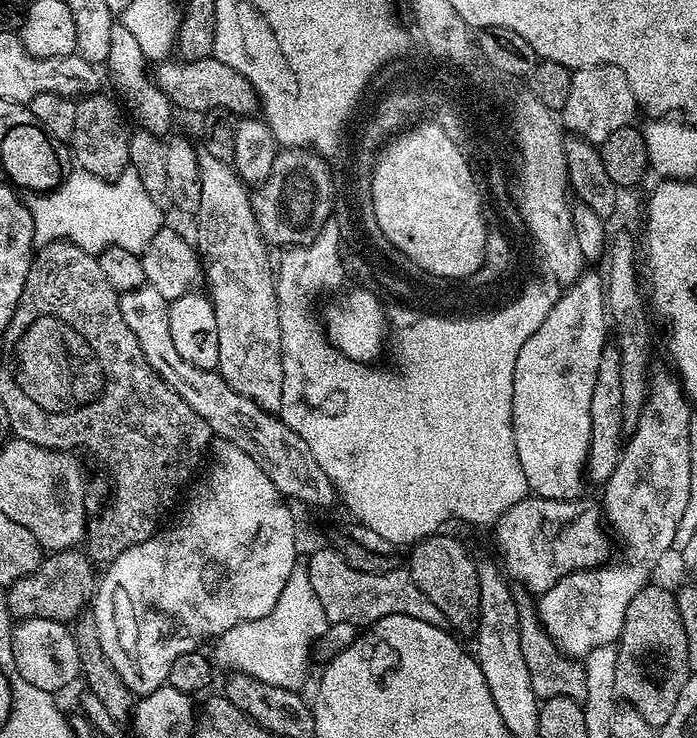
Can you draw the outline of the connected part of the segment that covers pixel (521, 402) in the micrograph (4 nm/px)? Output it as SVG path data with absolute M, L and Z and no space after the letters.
M592 270L585 271L573 284L563 289L562 295L556 299L556 305L546 314L546 322L526 338L526 346L518 350L518 362L514 362L514 398L512 399L512 429L514 430L514 446L518 450L518 462L522 462L522 474L526 474L526 482L531 495L541 496L547 500L579 501L586 485L586 469L588 451L590 450L590 398L594 395L594 386L598 378L598 362L602 358L606 345L610 340L610 320L606 315L606 280Z

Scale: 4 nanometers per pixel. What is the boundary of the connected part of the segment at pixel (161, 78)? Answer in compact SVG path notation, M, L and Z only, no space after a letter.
M169 58L157 63L155 68L156 84L177 109L185 108L188 112L203 114L215 108L221 108L231 112L237 118L248 118L255 113L252 111L260 104L261 97L258 95L256 85L250 83L242 74L238 74L238 70L226 66L226 62L221 60L209 58L181 62L179 59Z

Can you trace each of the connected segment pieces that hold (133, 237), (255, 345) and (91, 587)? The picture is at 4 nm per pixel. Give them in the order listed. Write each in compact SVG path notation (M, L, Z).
M131 166L114 182L94 178L79 170L72 170L51 192L33 195L31 199L27 201L27 205L34 218L37 245L49 244L51 240L68 240L71 244L77 244L82 250L99 254L104 248L117 244L139 254L165 223L164 216L160 213L161 205L154 202L150 194L146 193L142 182L139 181L138 172Z
M201 151L196 157L200 167L200 244L198 255L202 265L202 276L208 280L207 295L212 301L214 322L218 322L218 362L216 368L238 394L253 400L265 412L279 413L282 402L283 350L286 336L280 333L280 303L276 297L276 276L273 265L268 265L269 245L260 235L256 225L253 201L248 200L245 181L227 160L214 158L214 154Z
M65 550L45 555L30 574L7 585L9 616L17 621L46 618L71 625L89 607L98 583L98 572L87 555L80 550Z

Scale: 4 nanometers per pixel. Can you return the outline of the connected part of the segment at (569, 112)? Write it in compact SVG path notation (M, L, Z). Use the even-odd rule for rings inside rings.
M599 64L593 68L578 68L572 72L570 94L566 94L566 102L562 109L562 124L571 135L588 140L599 146L614 134L614 130L622 130L633 123L638 113L638 105L634 98L634 90L630 90L630 82L626 82L626 74L613 64Z

